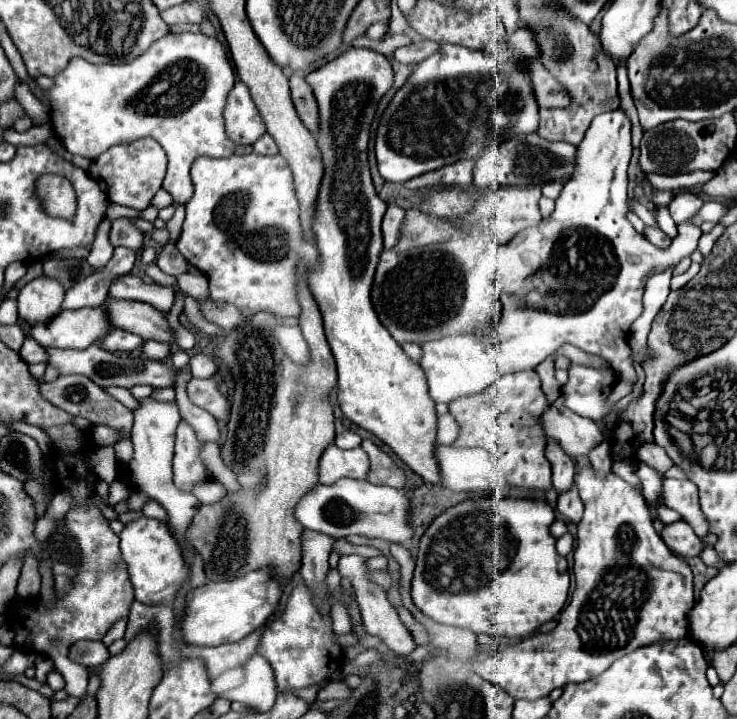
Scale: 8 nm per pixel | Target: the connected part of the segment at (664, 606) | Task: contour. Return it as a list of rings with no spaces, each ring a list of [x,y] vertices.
[[[592,463],[582,465],[576,471],[574,483],[578,485],[586,511],[578,525],[578,543],[574,549],[576,589],[572,599],[558,615],[558,625],[550,633],[540,633],[524,641],[510,643],[508,647],[496,647],[496,685],[514,699],[546,697],[556,687],[582,683],[604,673],[616,659],[638,647],[686,637],[686,613],[694,605],[692,571],[688,563],[674,555],[656,533],[642,495],[614,471],[600,477]]]

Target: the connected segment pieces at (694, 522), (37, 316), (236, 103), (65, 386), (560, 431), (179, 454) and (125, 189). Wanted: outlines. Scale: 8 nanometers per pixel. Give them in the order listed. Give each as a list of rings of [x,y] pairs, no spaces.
[[[666,479],[664,481],[664,499],[666,507],[678,511],[684,521],[690,523],[694,533],[698,537],[708,535],[708,521],[702,513],[700,499],[698,499],[698,487],[688,479]]]
[[[42,275],[34,281],[26,283],[18,295],[18,315],[22,321],[40,323],[52,319],[62,305],[64,289],[58,281],[50,281],[50,277]]]
[[[236,81],[232,91],[228,93],[224,105],[224,123],[226,135],[236,145],[252,145],[266,131],[258,109],[252,103],[250,93],[246,85],[242,85],[242,81]]]
[[[66,375],[66,377],[58,377],[52,383],[42,383],[40,385],[40,393],[56,407],[62,407],[66,413],[70,415],[80,415],[86,417],[88,421],[92,421],[94,425],[110,425],[118,431],[124,433],[124,439],[131,437],[133,426],[133,413],[124,407],[120,401],[116,401],[114,397],[110,397],[108,393],[104,393],[98,385],[94,385],[88,377],[80,377],[80,375]]]
[[[550,405],[546,413],[540,413],[538,423],[542,425],[546,439],[558,441],[572,457],[586,457],[602,439],[598,423],[578,417],[576,413],[570,413],[570,409],[556,411],[556,407]]]
[[[180,421],[176,429],[176,447],[174,447],[174,485],[182,491],[192,491],[196,483],[212,479],[212,471],[204,465],[200,453],[204,443],[198,439],[196,431]]]
[[[146,137],[146,139],[136,139],[132,143],[110,147],[106,153],[102,153],[90,163],[88,175],[94,181],[98,181],[98,185],[112,203],[142,211],[150,205],[156,191],[162,187],[162,179],[166,175],[166,163],[168,159],[164,149],[154,139]]]

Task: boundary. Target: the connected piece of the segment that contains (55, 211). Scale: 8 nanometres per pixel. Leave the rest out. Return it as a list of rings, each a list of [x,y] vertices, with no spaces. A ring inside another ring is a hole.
[[[52,173],[40,175],[36,181],[36,193],[50,217],[62,217],[70,221],[76,211],[76,193],[66,177]]]

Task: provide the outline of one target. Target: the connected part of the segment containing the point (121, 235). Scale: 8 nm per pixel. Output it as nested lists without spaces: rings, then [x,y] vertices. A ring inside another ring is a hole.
[[[120,217],[120,219],[112,221],[110,241],[112,241],[114,247],[122,245],[122,247],[128,247],[132,251],[140,251],[142,249],[142,241],[144,241],[144,233],[132,223],[132,219]]]

